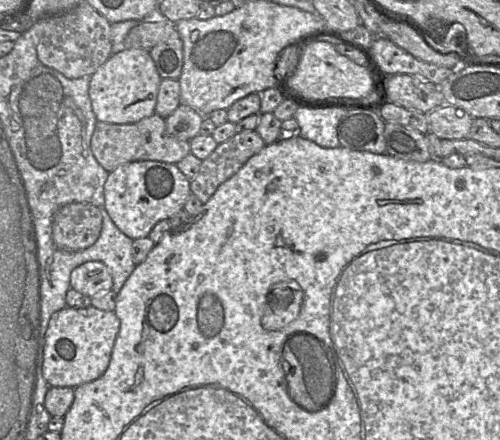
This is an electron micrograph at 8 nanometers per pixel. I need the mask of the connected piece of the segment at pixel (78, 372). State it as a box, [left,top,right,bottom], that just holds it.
[42,306,120,388]

